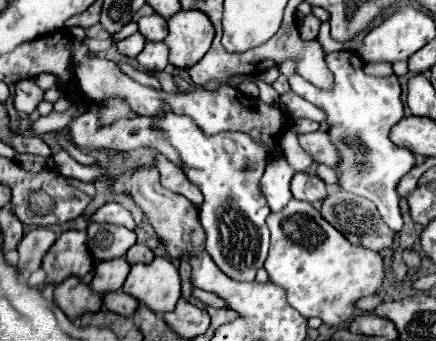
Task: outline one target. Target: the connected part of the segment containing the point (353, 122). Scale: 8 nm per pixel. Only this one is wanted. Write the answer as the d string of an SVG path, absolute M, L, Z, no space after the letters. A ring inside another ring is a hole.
M356 52L328 54L328 68L334 72L336 78L336 86L332 90L314 88L298 74L290 78L290 86L292 90L302 90L302 96L318 96L318 106L326 112L330 124L328 136L340 152L340 166L336 166L340 188L372 200L378 206L384 222L394 232L400 232L404 222L400 214L400 196L396 192L396 186L416 166L416 158L410 150L396 146L388 138L390 128L404 118L404 106L400 100L402 88L398 76L368 76L364 72L364 60Z

